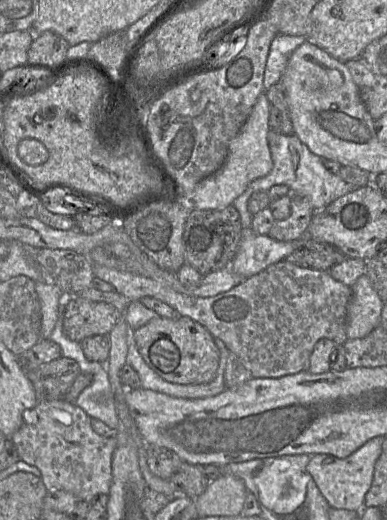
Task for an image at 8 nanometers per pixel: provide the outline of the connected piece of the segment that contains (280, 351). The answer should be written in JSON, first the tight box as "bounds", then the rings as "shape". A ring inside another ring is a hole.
{"bounds":[93,261,352,378],"shape":[[[280,261],[243,280],[227,292],[213,297],[194,297],[176,292],[150,278],[130,272],[93,265],[95,277],[111,284],[130,301],[152,297],[167,303],[179,316],[186,316],[204,326],[214,338],[224,342],[227,349],[251,373],[253,378],[279,378],[307,371],[311,353],[320,339],[330,339],[342,345],[347,340],[346,314],[352,295],[351,287],[332,278],[329,272],[300,267]]]}

